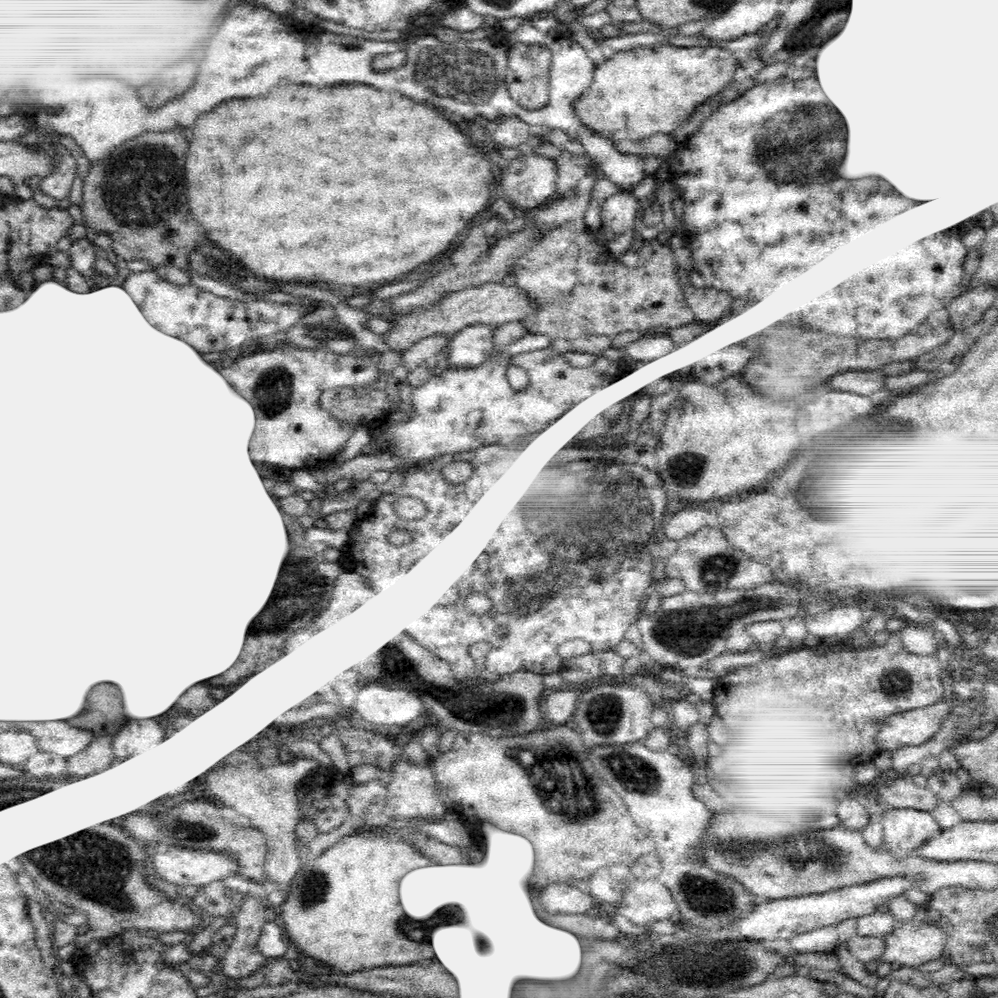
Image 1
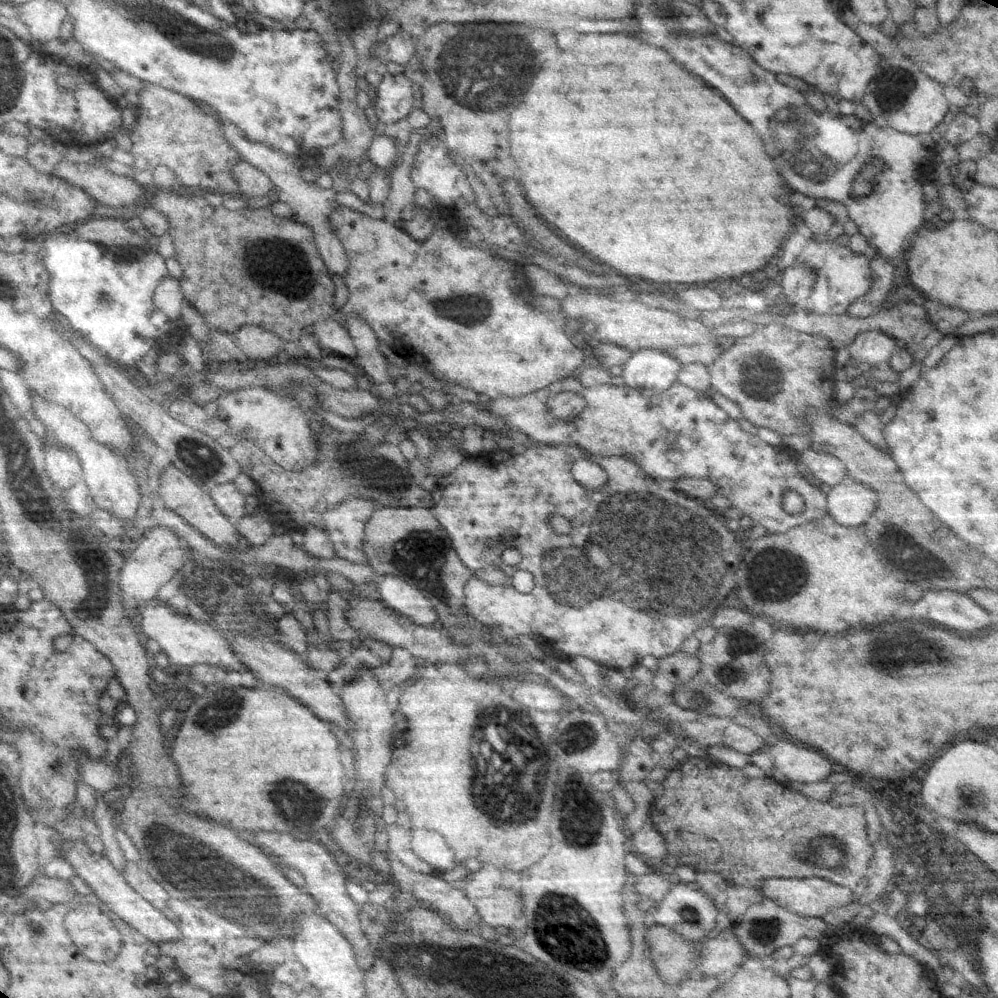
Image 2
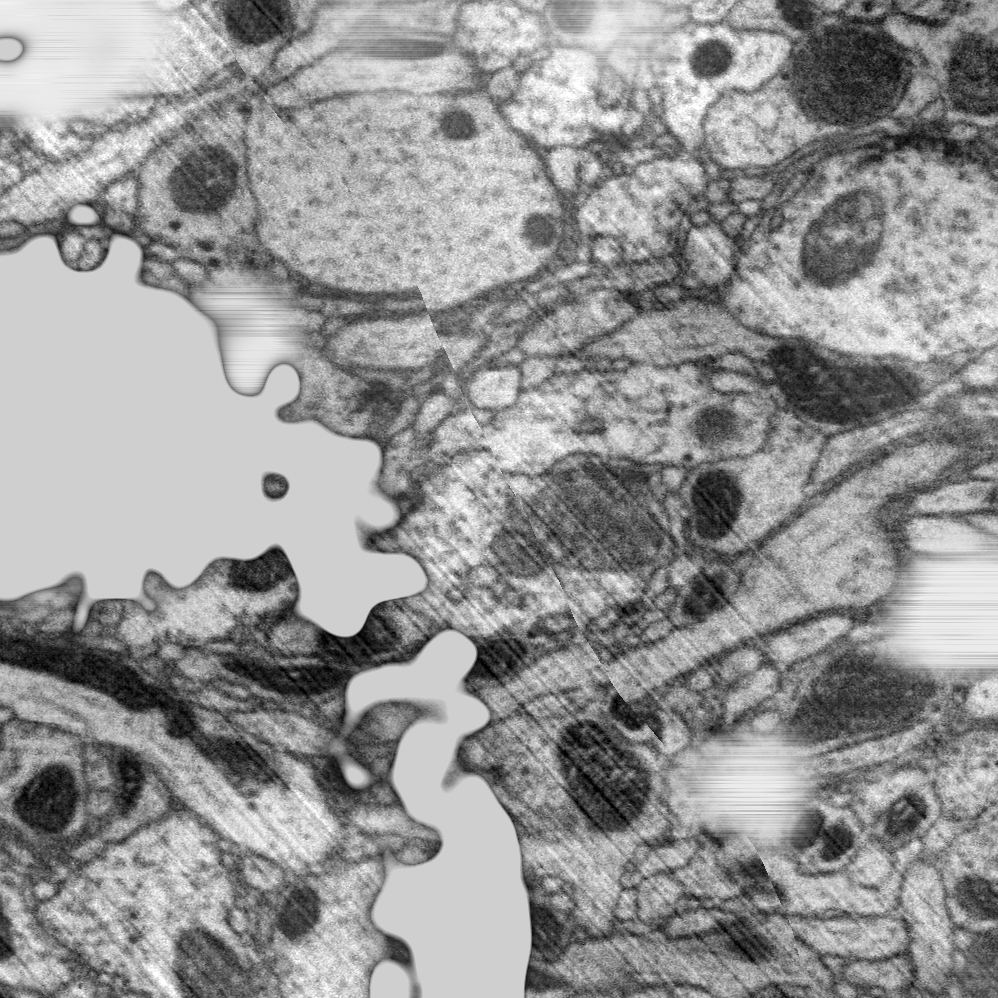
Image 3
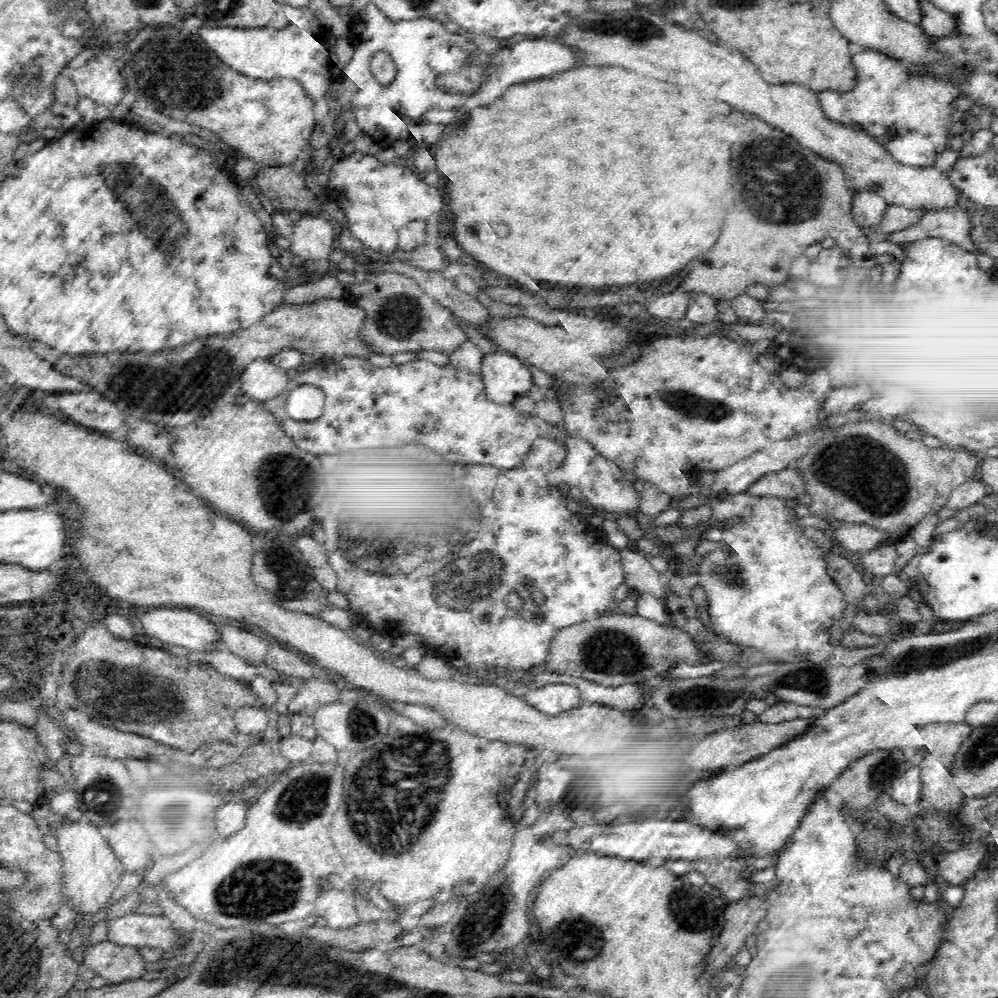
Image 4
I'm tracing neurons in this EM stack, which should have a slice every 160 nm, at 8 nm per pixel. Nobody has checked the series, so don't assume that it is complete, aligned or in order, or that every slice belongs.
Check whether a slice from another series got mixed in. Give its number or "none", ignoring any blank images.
none

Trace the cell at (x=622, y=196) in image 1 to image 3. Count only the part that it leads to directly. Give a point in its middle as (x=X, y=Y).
(x=709, y=258)

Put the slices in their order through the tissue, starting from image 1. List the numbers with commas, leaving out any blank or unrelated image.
1, 2, 4, 3

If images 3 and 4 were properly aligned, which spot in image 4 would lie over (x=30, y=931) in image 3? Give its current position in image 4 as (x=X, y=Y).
(x=968, y=952)

